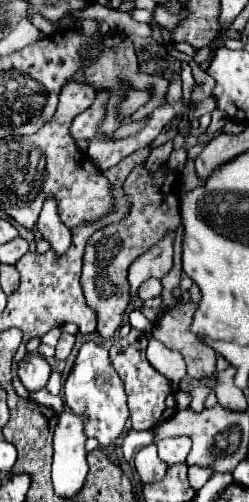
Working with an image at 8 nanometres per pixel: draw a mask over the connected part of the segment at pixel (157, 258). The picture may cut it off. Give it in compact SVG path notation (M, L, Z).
M166 236L154 248L148 250L146 256L136 258L136 262L128 270L130 298L138 294L138 288L148 278L164 278L172 268L172 236Z

